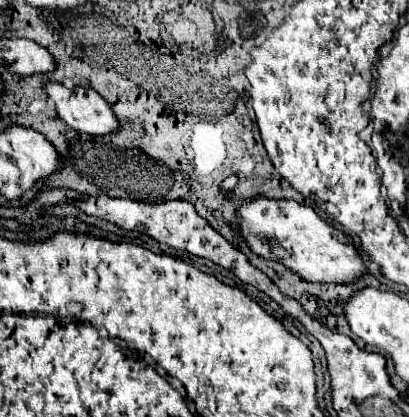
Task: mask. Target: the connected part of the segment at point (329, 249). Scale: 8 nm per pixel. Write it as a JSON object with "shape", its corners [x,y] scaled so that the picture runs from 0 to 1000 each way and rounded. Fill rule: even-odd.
{"shape":[[[631,472],[582,496],[592,525],[587,564],[606,578],[611,597],[636,616],[694,631],[704,645],[743,664],[748,674],[778,679],[866,679],[895,659],[895,640],[856,564],[822,549],[773,516],[773,506],[729,482],[675,482]]]}

